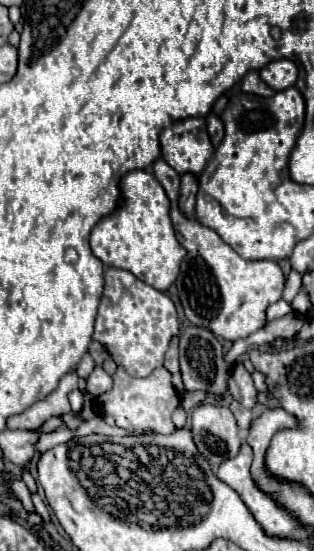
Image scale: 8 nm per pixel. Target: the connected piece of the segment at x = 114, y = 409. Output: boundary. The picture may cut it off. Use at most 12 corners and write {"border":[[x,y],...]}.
{"border":[[123,367],[97,397],[117,427],[173,433],[179,405],[165,367],[131,377]]}

